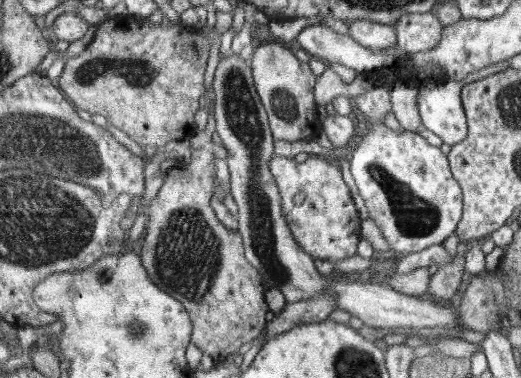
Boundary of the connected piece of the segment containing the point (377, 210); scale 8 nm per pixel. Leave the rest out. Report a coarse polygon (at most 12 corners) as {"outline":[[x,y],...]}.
{"outline":[[368,128],[350,171],[394,251],[461,220],[446,156],[417,132]]}

